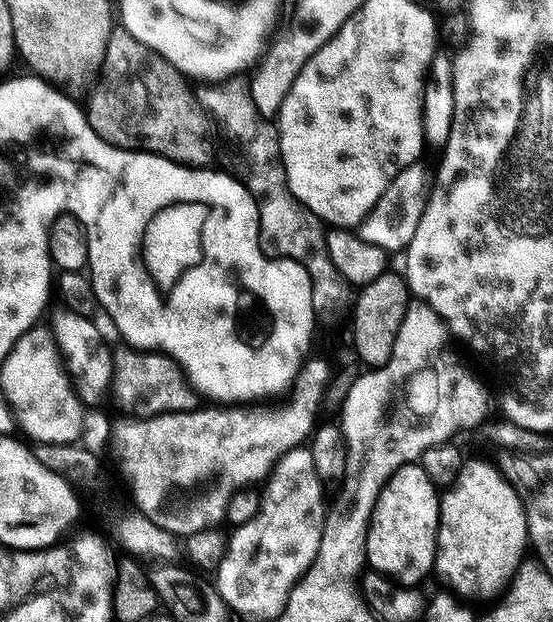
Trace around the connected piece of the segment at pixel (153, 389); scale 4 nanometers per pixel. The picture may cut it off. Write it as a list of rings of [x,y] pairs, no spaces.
[[[130,346],[115,348],[115,369],[111,375],[110,391],[124,408],[124,413],[135,418],[162,416],[164,412],[193,412],[201,400],[182,368],[169,356],[154,350],[136,350]]]

